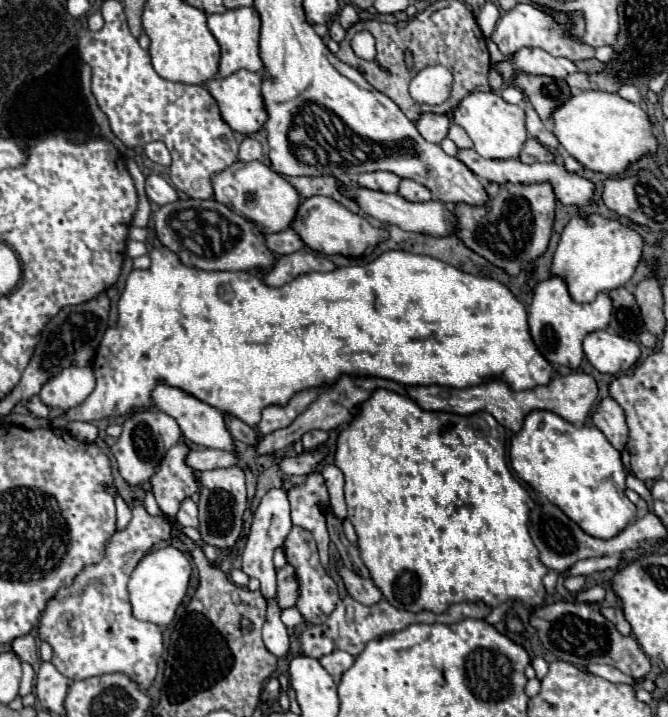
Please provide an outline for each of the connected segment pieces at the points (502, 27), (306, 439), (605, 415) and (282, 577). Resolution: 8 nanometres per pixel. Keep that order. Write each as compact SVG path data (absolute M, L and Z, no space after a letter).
M518 4L518 6L512 8L510 12L506 12L506 14L498 20L494 32L490 34L490 40L492 40L492 42L498 46L498 50L500 50L502 54L506 54L506 56L518 52L520 48L542 48L542 50L546 50L546 52L552 54L552 56L564 56L564 58L568 58L568 60L572 60L572 62L594 58L594 48L582 44L578 38L566 36L566 34L564 34L564 26L560 26L560 24L552 18L552 14L544 12L542 8L538 8L538 6L534 6L534 4Z
M314 430L302 436L302 445L304 450L312 450L323 445L328 439L328 433L324 430Z
M604 398L592 414L594 426L598 426L608 442L616 450L624 450L626 438L628 438L628 428L626 428L626 414L622 412L622 406L614 398Z
M284 564L278 570L278 604L280 608L290 608L298 600L298 578L294 576L294 568Z

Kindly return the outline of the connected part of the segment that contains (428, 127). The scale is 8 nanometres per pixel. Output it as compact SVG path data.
M422 114L416 128L424 140L440 144L450 130L450 118L446 114Z

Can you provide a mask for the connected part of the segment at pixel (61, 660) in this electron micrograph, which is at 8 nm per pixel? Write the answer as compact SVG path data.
M140 504L132 512L126 530L116 532L100 564L88 566L66 598L52 598L40 618L40 638L54 648L52 664L70 680L84 680L108 672L124 672L146 690L154 676L162 654L162 632L156 624L140 622L132 616L128 600L128 578L152 544L170 540L170 524L164 518L150 516Z

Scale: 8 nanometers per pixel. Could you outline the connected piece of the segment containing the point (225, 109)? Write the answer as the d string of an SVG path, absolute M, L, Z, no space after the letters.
M238 70L236 74L230 74L226 78L220 80L210 80L204 84L208 88L208 92L216 98L216 102L220 104L220 112L222 118L230 124L230 128L234 132L240 134L254 134L258 132L264 122L266 122L266 108L264 108L264 100L262 100L262 76L258 72L246 72L246 70Z

